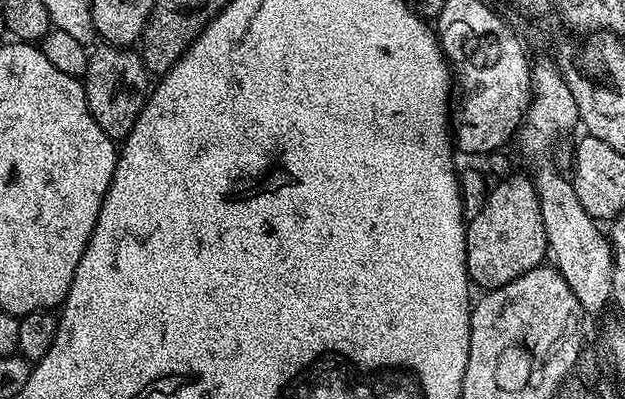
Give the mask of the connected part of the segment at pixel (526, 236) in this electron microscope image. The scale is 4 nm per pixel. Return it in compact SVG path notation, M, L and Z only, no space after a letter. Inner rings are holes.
M529 174L510 175L487 194L484 209L469 220L466 228L466 271L471 284L481 289L503 287L508 281L516 281L516 277L543 266L547 255L544 217L540 217L533 178Z

